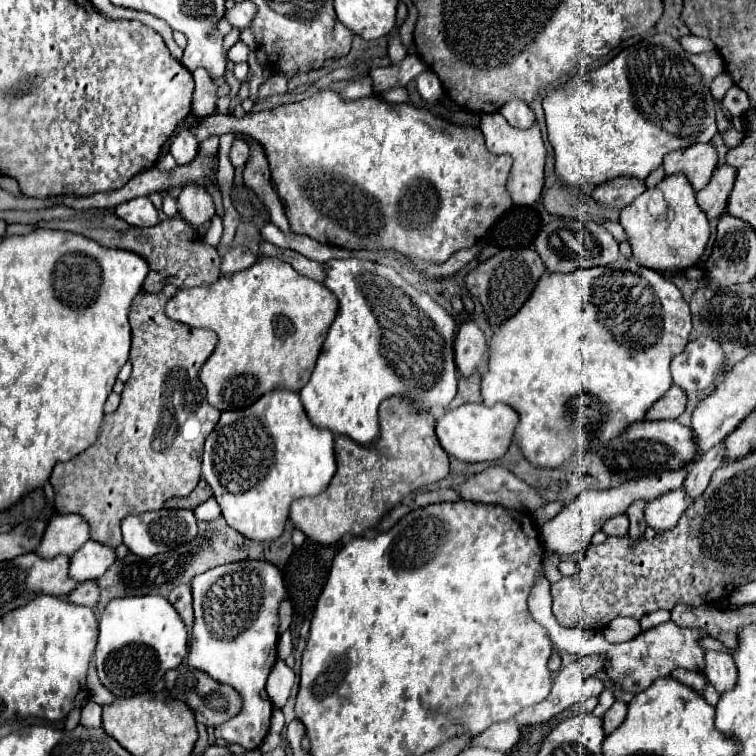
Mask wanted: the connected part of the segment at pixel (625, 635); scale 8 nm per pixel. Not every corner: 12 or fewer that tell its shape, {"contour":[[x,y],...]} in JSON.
{"contour":[[616,618],[604,628],[610,644],[620,644],[640,634],[638,620]]}

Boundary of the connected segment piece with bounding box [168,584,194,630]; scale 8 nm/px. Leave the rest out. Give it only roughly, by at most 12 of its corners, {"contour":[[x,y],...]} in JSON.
{"contour":[[176,586],[170,604],[176,608],[186,628],[194,624],[192,588]]}

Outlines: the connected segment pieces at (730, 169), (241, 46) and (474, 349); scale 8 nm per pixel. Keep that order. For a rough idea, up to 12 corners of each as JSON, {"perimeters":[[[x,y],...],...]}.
{"perimeters":[[[734,166],[714,170],[710,184],[696,194],[708,218],[726,212],[736,178]],[[242,40],[228,50],[232,62],[246,62],[248,46]],[[460,324],[454,340],[462,376],[482,374],[488,360],[484,332]]]}

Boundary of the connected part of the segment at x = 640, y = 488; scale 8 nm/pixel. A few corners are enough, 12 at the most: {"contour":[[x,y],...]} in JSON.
{"contour":[[688,470],[586,490],[540,528],[544,550],[584,552],[604,520],[682,486]]}

